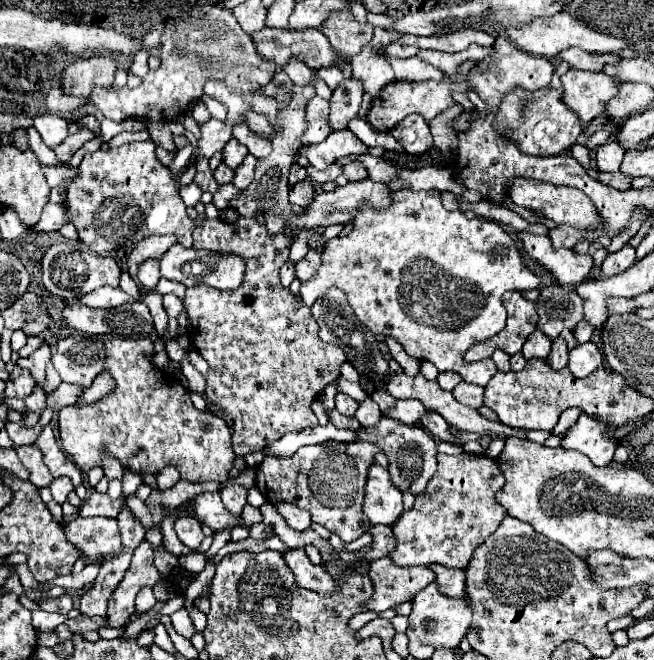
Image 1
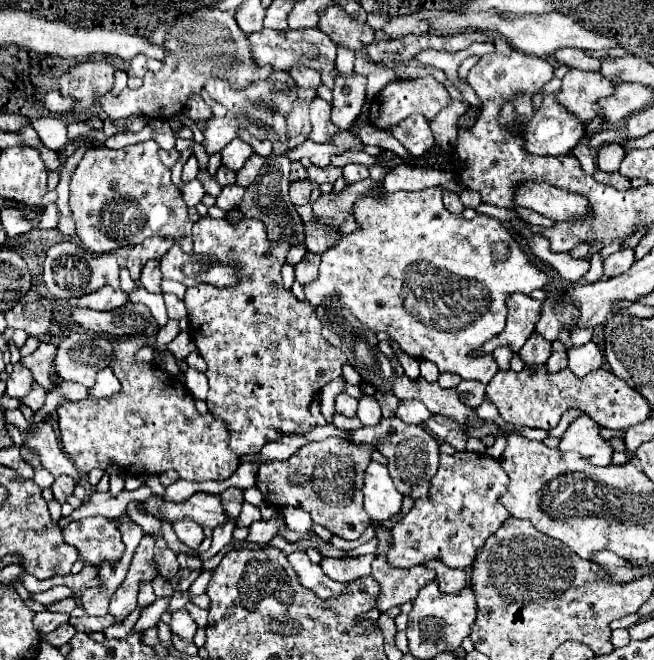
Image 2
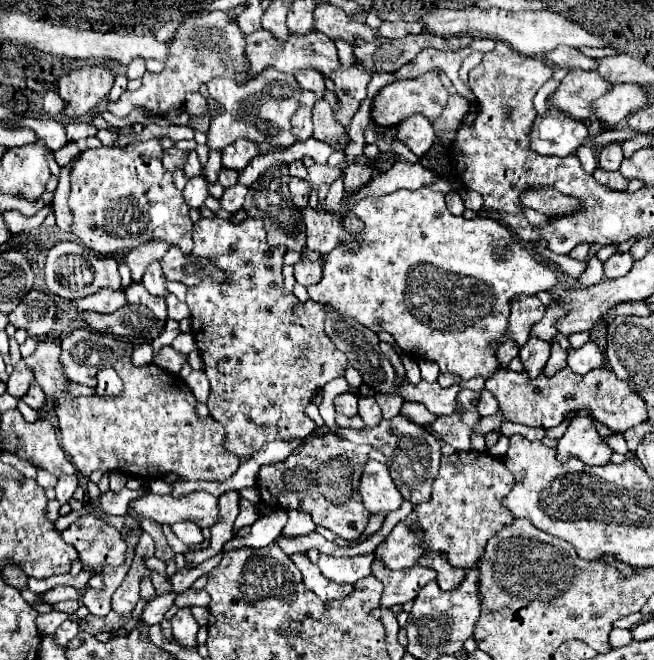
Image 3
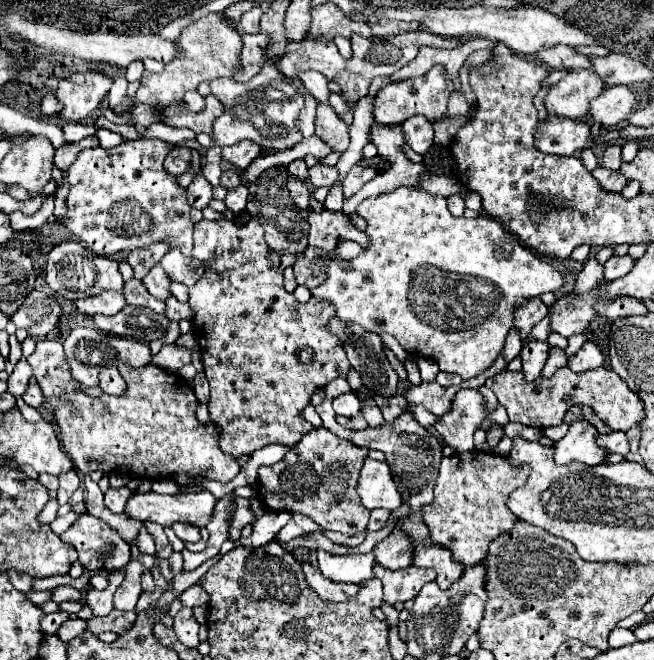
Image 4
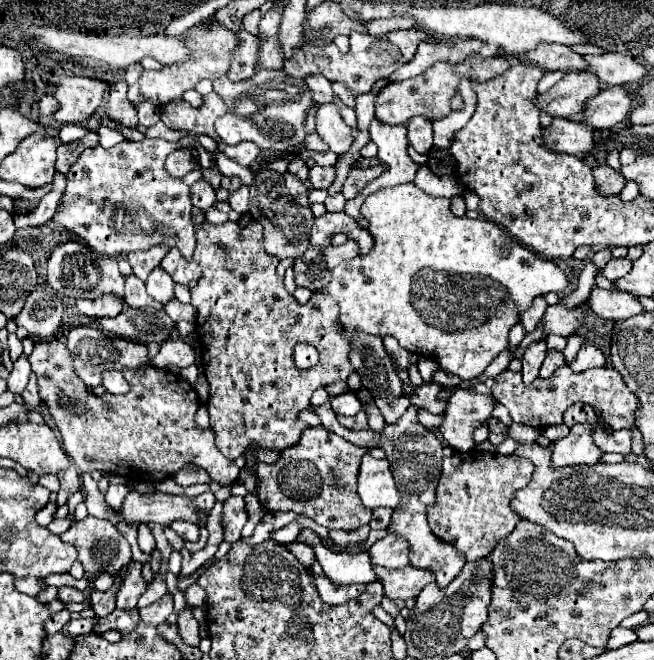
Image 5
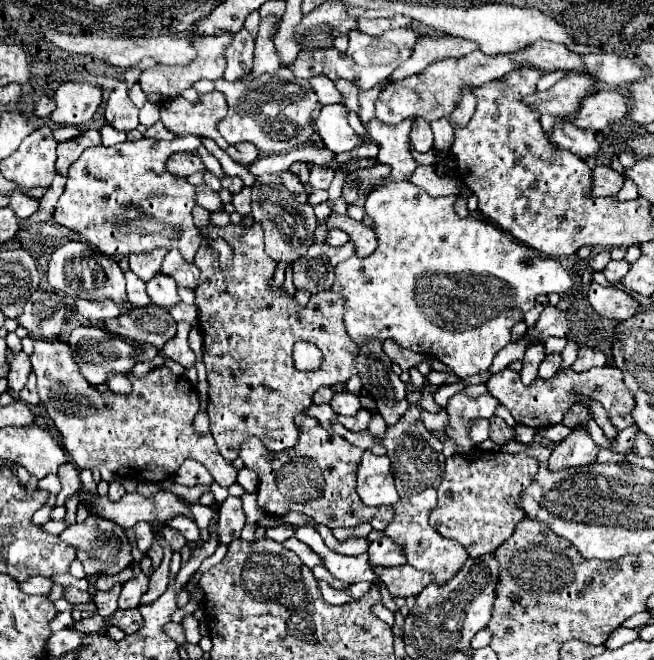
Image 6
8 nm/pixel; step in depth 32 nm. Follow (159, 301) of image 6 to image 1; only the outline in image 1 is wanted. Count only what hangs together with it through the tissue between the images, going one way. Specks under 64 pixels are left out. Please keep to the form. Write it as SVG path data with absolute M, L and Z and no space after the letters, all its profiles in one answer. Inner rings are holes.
M148 258L146 262L142 262L142 264L138 266L138 280L142 282L142 286L144 286L144 288L154 290L154 286L156 286L156 284L158 284L158 280L160 280L158 260Z

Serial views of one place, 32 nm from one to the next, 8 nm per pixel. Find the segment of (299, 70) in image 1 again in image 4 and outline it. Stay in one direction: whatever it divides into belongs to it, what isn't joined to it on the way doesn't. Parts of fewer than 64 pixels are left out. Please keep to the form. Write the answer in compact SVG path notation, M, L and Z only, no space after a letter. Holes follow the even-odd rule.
M314 70L300 72L300 74L298 74L298 80L302 82L302 86L304 86L310 94L314 94L314 98L316 98L318 102L326 102L326 100L328 100L328 94L330 94L330 90L328 90L328 80L326 80L320 72L314 72Z

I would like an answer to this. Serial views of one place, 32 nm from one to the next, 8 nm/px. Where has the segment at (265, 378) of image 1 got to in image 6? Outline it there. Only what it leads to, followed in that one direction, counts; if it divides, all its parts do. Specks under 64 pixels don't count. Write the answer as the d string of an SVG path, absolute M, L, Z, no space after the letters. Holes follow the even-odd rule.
M228 224L228 226L206 226L200 228L200 236L204 240L216 240L222 238L228 242L234 250L232 254L232 266L222 268L220 256L214 252L214 248L208 248L208 244L202 244L196 252L196 266L202 270L200 284L194 290L194 304L198 308L198 326L200 334L204 338L204 364L208 372L208 416L210 416L210 432L216 440L216 446L220 454L226 460L236 460L240 446L248 436L260 438L260 442L270 452L282 452L296 444L300 436L300 426L294 422L294 416L298 412L304 412L312 404L312 394L320 386L332 386L338 382L346 382L352 374L356 374L354 356L358 352L352 338L346 334L346 328L342 324L342 310L344 304L340 296L334 292L318 292L310 298L310 302L302 308L292 296L288 296L282 286L270 288L270 280L274 278L276 262L266 256L264 252L264 236L262 226L252 224L250 228ZM298 340L312 342L322 352L322 364L312 372L302 372L294 368L292 360L292 348Z

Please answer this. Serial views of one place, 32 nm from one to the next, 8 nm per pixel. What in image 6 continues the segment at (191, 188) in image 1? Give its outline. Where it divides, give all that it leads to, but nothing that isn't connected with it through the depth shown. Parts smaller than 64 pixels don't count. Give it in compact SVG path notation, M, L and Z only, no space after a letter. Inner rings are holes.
M198 184L196 188L196 204L210 210L210 212L220 212L222 210L222 200L218 194L208 186L208 184Z

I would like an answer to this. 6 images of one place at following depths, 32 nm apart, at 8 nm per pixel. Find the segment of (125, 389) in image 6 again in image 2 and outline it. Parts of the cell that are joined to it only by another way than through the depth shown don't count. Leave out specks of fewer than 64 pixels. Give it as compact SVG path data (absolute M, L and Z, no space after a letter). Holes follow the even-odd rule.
M104 368L96 376L96 384L88 390L88 398L106 398L120 392L120 382L116 382L116 376L112 376L110 368Z

